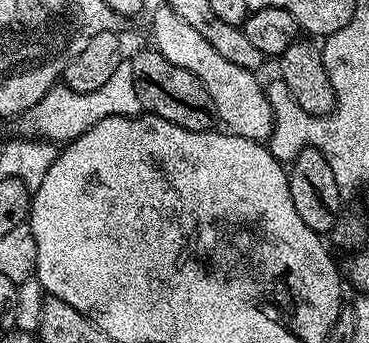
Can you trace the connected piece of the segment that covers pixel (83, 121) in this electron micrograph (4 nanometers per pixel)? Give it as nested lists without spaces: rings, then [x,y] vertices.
[[[123,62],[99,90],[76,92],[64,86],[54,86],[34,108],[20,117],[19,123],[25,127],[24,135],[29,138],[40,138],[58,146],[64,146],[69,141],[79,138],[95,122],[103,122],[103,118],[112,116],[139,116],[143,109],[139,102],[139,94],[135,94],[135,78],[132,63]]]

